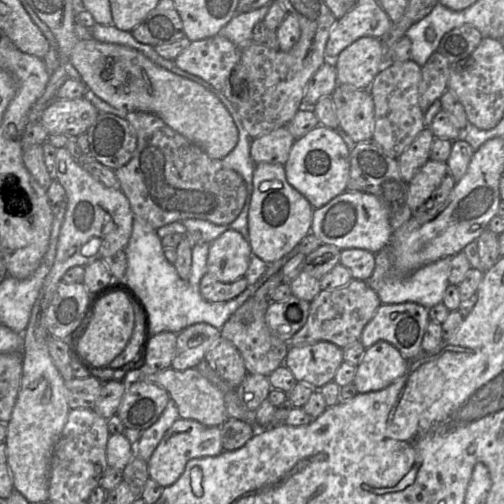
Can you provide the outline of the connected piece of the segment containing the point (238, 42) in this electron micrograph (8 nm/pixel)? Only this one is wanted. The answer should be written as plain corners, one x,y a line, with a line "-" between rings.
269,4
258,9
235,13
232,19
219,31
221,35
235,44
240,50
245,49
252,42
254,26
263,21
269,10

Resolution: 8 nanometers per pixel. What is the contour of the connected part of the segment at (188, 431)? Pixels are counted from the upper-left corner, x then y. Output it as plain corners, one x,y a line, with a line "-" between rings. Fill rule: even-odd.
178,418
166,431
147,461
149,478
164,488
168,487
178,480
189,460
217,456
223,450
222,426
205,426
194,420

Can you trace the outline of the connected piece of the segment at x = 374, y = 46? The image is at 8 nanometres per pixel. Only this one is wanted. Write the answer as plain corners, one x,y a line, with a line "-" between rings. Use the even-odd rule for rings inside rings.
366,36
345,48
334,60
339,84
369,89
374,78
386,64
382,40

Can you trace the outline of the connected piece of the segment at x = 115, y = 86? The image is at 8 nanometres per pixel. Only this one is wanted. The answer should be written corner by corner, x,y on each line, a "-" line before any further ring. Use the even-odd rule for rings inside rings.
96,39
77,40
70,62
72,69
80,75
88,90
97,97
118,109
152,113
158,116
172,130
198,145
211,159
222,160
238,143
239,132
234,120
213,93
194,81
156,65
136,49

